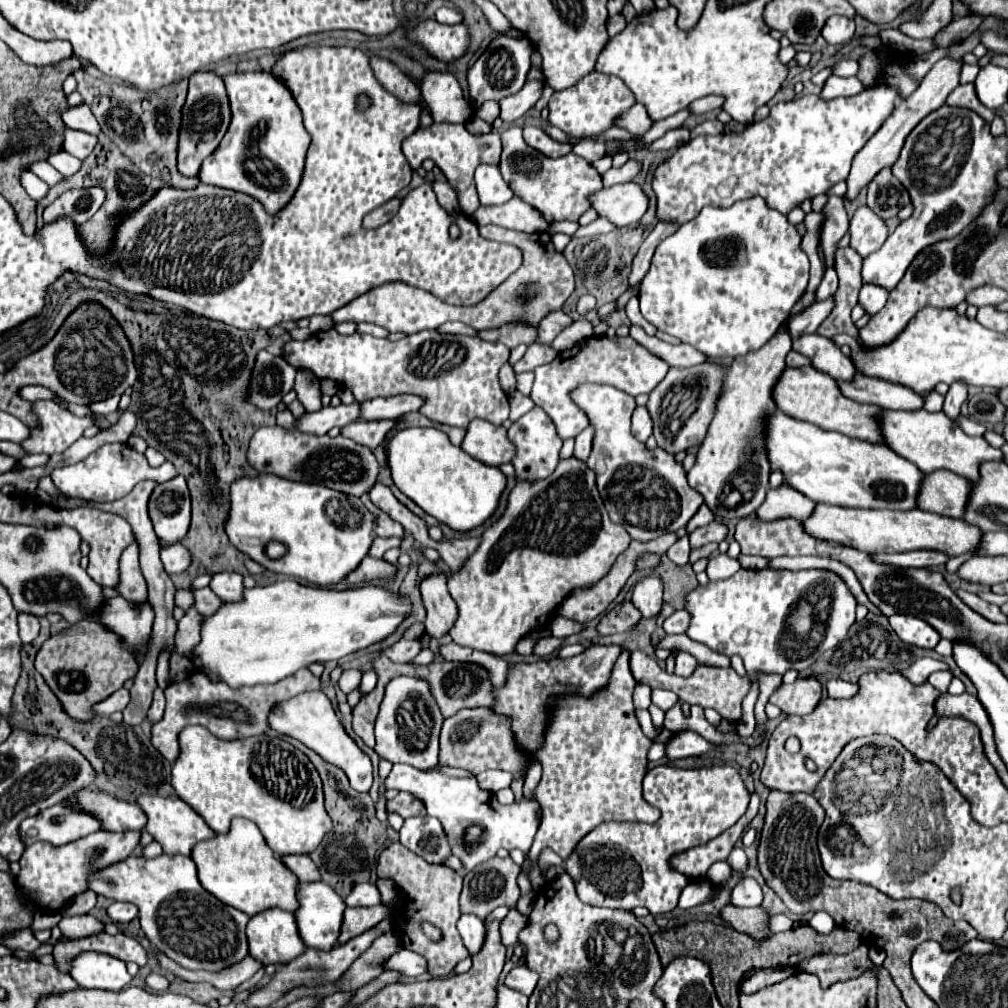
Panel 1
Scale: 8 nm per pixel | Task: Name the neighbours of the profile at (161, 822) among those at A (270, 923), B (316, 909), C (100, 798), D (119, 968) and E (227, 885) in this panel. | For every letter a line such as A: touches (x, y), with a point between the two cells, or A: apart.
A: apart
B: apart
C: touches (144, 814)
D: apart
E: touches (202, 841)

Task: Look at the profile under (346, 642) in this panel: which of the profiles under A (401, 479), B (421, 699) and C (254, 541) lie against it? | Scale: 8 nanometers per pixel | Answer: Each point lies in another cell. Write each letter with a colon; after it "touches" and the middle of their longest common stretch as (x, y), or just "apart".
A: apart
B: apart
C: touches (306, 583)

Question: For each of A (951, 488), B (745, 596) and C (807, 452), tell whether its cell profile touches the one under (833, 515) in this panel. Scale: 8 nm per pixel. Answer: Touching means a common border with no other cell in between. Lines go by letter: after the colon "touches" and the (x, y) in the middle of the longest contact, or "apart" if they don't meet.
A: touches (940, 514)
B: apart
C: touches (867, 508)

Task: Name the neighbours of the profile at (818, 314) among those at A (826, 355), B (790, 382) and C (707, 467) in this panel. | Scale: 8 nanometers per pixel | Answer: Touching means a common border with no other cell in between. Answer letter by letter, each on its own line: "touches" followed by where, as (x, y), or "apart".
A: touches (803, 334)
B: apart
C: touches (787, 333)

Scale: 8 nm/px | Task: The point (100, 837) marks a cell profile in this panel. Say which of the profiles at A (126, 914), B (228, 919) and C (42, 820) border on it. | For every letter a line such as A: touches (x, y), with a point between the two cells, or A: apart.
A: apart
B: touches (104, 869)
C: touches (63, 844)

